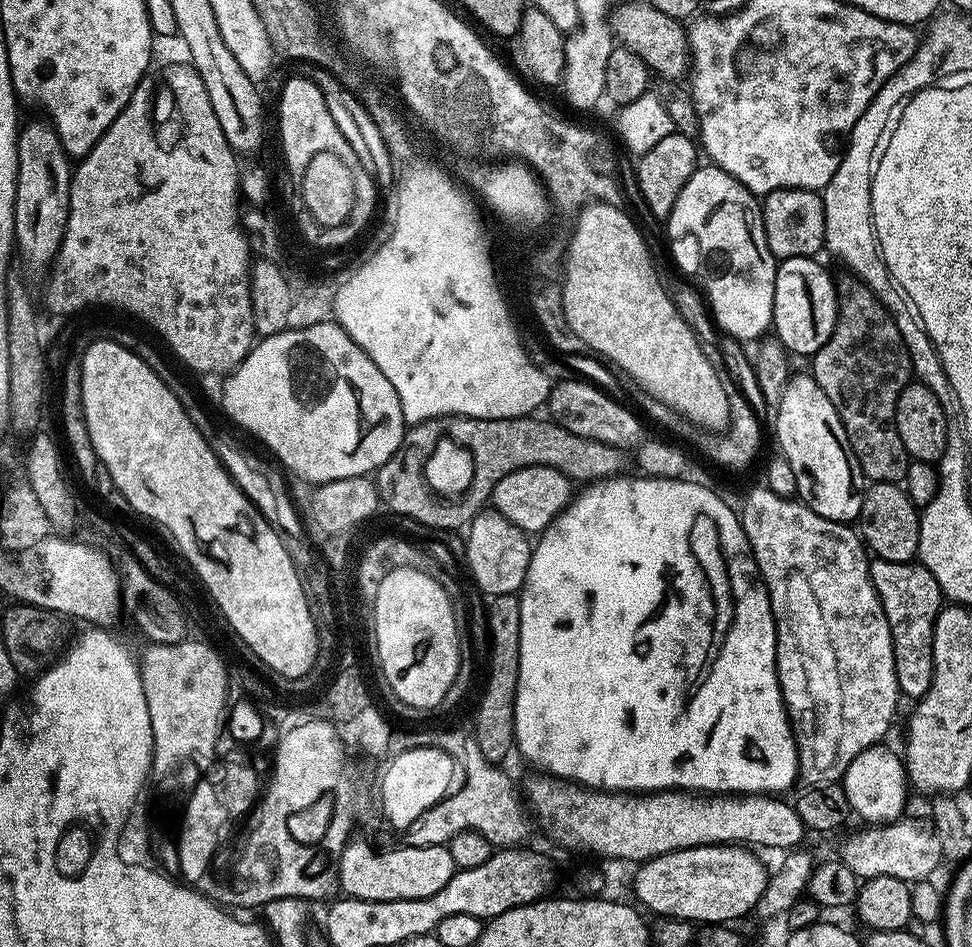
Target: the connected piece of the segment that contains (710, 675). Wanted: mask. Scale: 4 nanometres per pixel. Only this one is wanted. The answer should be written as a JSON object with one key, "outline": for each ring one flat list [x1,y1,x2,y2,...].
{"outline":[[624,476,624,477,621,477,621,478,614,478,614,479,611,479,611,480,601,480,601,481,599,481,599,482,592,482,592,483,589,483,589,484,588,484,588,485,587,485,587,487,585,487,585,488,588,488,588,489,586,489,586,490,585,490,585,492,584,492,584,493,582,493,582,494,581,494,581,496,580,496,580,493,579,493,579,495,577,495,577,496,576,496,576,497,575,497,575,499,573,499,573,500,572,500,572,501,571,501,571,503,569,503,569,505,568,505,568,507,567,507,567,508,565,508,565,509,564,509,564,511,563,511,563,512,561,512,561,513,560,513,560,515,559,515,559,516,557,516,557,517,556,517,556,519,555,519,555,520,553,520,553,521,552,521,552,523,551,523,551,524,549,524,549,525,548,525,548,527,547,527,547,528,545,528,545,529,544,529,544,531,543,531,543,532,541,532,541,533,539,533,539,536,538,536,538,539,537,539,537,540,540,540,540,541,538,541,538,542,537,542,537,541,535,541,535,544,534,544,534,547,533,547,533,550,532,550,532,557,531,557,531,558,530,558,530,566,529,566,529,567,528,567,528,569,527,569,527,570,526,570,526,578,525,578,525,579,524,579,524,586,523,586,523,588,521,588,521,589,520,589,520,591,519,591,519,593,518,593,518,595,519,595,519,597,520,597,520,609,521,609,521,610,522,610,522,630,521,630,521,631,520,631,520,650,521,650,521,653,520,653,520,677,519,677,519,678,518,678,518,682,517,682,517,683,516,683,516,713,515,713,515,714,514,714,514,722,513,722,513,723,512,723,512,726,513,726,513,729,514,729,514,748,515,748,515,751,516,751,516,752,517,752,517,753,518,753,518,752,519,752,519,751,520,751,520,752,521,752,521,754,522,754,522,755,524,755,524,756,525,756,525,758,526,758,526,759,528,759,528,760,529,760,529,762,530,762,530,763,532,763,532,764,533,764,533,766,534,766,534,767,536,767,536,768,541,768,541,770,542,770,542,771,544,771,544,772,541,772,541,773,544,773,544,774,547,774,547,775,548,775,548,776,549,776,549,777,552,777,552,778,559,778,559,779,560,779,560,780,561,780,561,781,564,781,564,782,575,782,575,783,576,783,576,784,577,784,577,785,580,785,580,786,583,786,583,787,584,787,584,788,585,788,585,789,588,789,588,790,603,790,603,791,605,791,605,792,611,792,611,793,613,793,613,794,653,794,653,793,655,793,655,792,663,792,663,791,665,791,665,790,687,790,687,791,688,791,688,792,689,792,689,793,692,793,692,794,784,794,784,791,786,791,786,790,787,790,787,788,788,788,788,787,790,787,790,786,791,786,791,784,792,784,792,783,794,783,794,782,795,782,795,780,798,780,798,773,799,773,799,770,800,770,800,753,799,753,799,751,798,751,798,747,797,747,797,745,796,745,796,733,795,733,795,731,794,731,794,729,793,729,793,727,792,727,792,721,791,721,791,720,790,720,790,719,789,719,789,716,788,716,788,707,787,707,787,705,785,705,785,704,784,704,784,691,783,691,783,689,781,689,781,688,780,688,780,676,779,676,779,675,778,675,778,673,776,673,776,619,775,619,775,618,774,618,774,614,773,614,773,613,772,613,772,603,771,603,771,602,770,602,770,598,769,598,769,597,768,597,768,591,767,591,767,590,766,590,766,586,765,586,765,585,764,585,764,580,763,580,763,578,761,578,761,577,760,577,760,574,759,574,759,572,757,572,757,571,756,571,756,559,755,559,755,558,754,558,754,557,752,557,752,547,751,547,751,546,750,546,750,542,749,542,749,541,748,541,748,539,747,539,747,538,746,538,746,534,745,534,745,533,744,533,744,528,743,528,743,527,742,527,742,525,741,525,741,524,740,524,740,518,739,518,739,515,737,515,737,513,736,513,736,512,735,512,735,511,734,511,734,508,733,508,733,512,732,512,732,508,731,508,731,506,730,506,730,505,728,505,728,504,727,504,727,502,726,502,726,501,724,501,724,500,723,500,723,498,722,498,722,497,720,497,720,496,715,496,715,494,714,494,714,493,712,493,712,492,711,492,711,490,710,490,710,489,711,489,711,487,708,487,708,486,705,486,705,485,703,485,703,484,691,484,691,483,690,483,690,482,682,482,682,481,681,481,681,480,678,480,678,481,675,481,675,483,673,483,673,484,671,484,671,483,668,483,668,482,664,482,664,483,661,483,661,484,660,484,660,485,659,485,659,487,660,487,660,492,659,492,659,490,658,490,658,489,656,489,656,488,652,488,652,484,653,484,653,485,654,485,654,482,653,482,653,479,652,479,652,478,651,478,651,477,647,477,647,476,637,476,637,477,638,477,638,478,636,478,636,479,632,479,632,478,626,478,626,477,627,477,627,476]]}

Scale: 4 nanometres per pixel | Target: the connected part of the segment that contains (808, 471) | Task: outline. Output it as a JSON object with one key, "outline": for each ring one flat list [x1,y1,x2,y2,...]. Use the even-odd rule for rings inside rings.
{"outline":[[793,375,789,379,786,394,782,398,782,406,775,411,776,440,780,443,779,451,790,462,790,470,794,470,796,490,799,499,807,504,822,518,852,522,862,510,862,502,866,491,866,477,850,442,846,438,846,426,842,418,838,418,838,410,834,410,834,402,822,394,811,375]]}

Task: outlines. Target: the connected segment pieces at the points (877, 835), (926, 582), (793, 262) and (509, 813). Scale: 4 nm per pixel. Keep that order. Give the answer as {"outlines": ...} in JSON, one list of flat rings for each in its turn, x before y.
{"outlines":[[[908,819,865,827,868,828,865,832,852,837,845,844,842,853,844,864,861,878,889,876,909,882,927,880,930,872,942,863,939,838,927,823,915,824]],[[876,558,869,563,868,573,874,590,882,602,886,622,890,626,892,645,896,655,896,677,900,683,901,693,905,697,925,696,934,670,932,643,936,615,940,613,942,607,942,593,938,582,934,574,930,574,930,570,926,570,926,566,919,562,903,564]],[[811,256,790,258,779,261,776,269,772,311,774,336,791,353,798,352,805,358,815,356,830,338,838,315,837,281,832,281,831,274,818,261]],[[474,742,465,746,462,767,464,785,448,792,444,797,448,804,440,800,410,822,406,829,407,843,411,846,447,845,460,832,477,832,493,846,523,845,528,836,528,816,524,813,526,800,521,789,519,792,515,782,500,769,503,767,481,754]]]}

